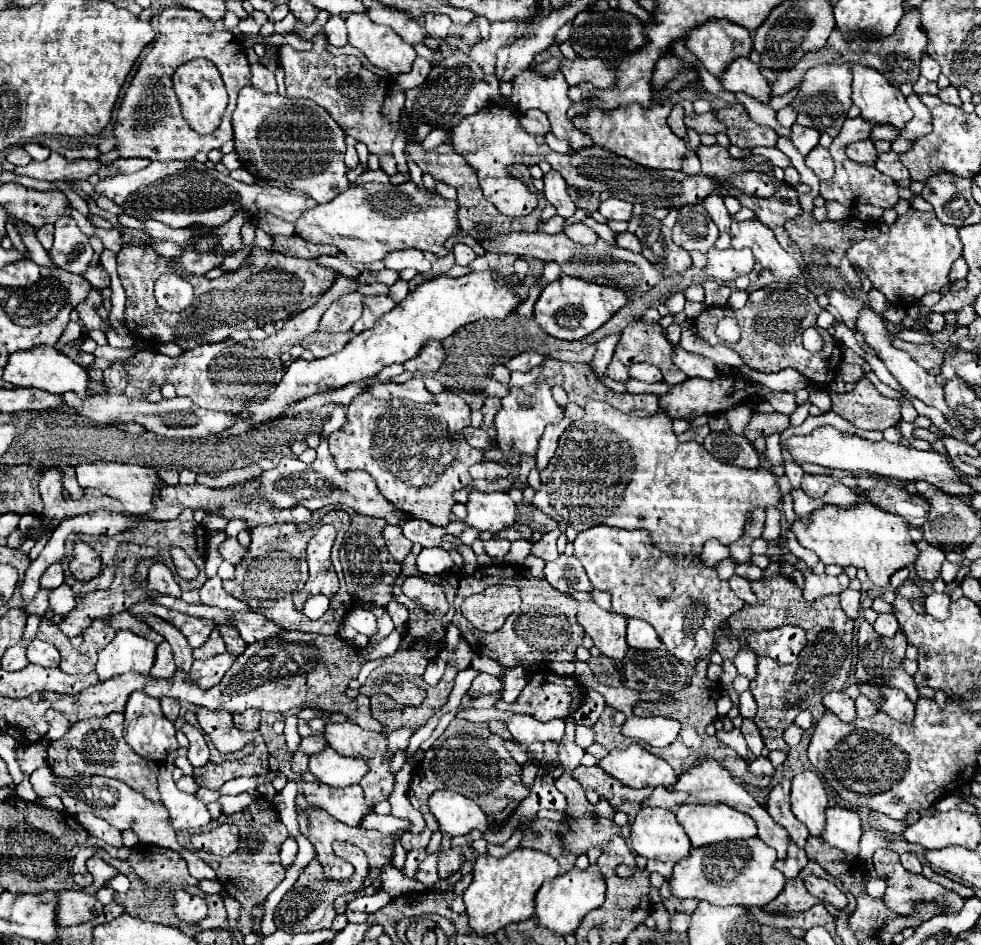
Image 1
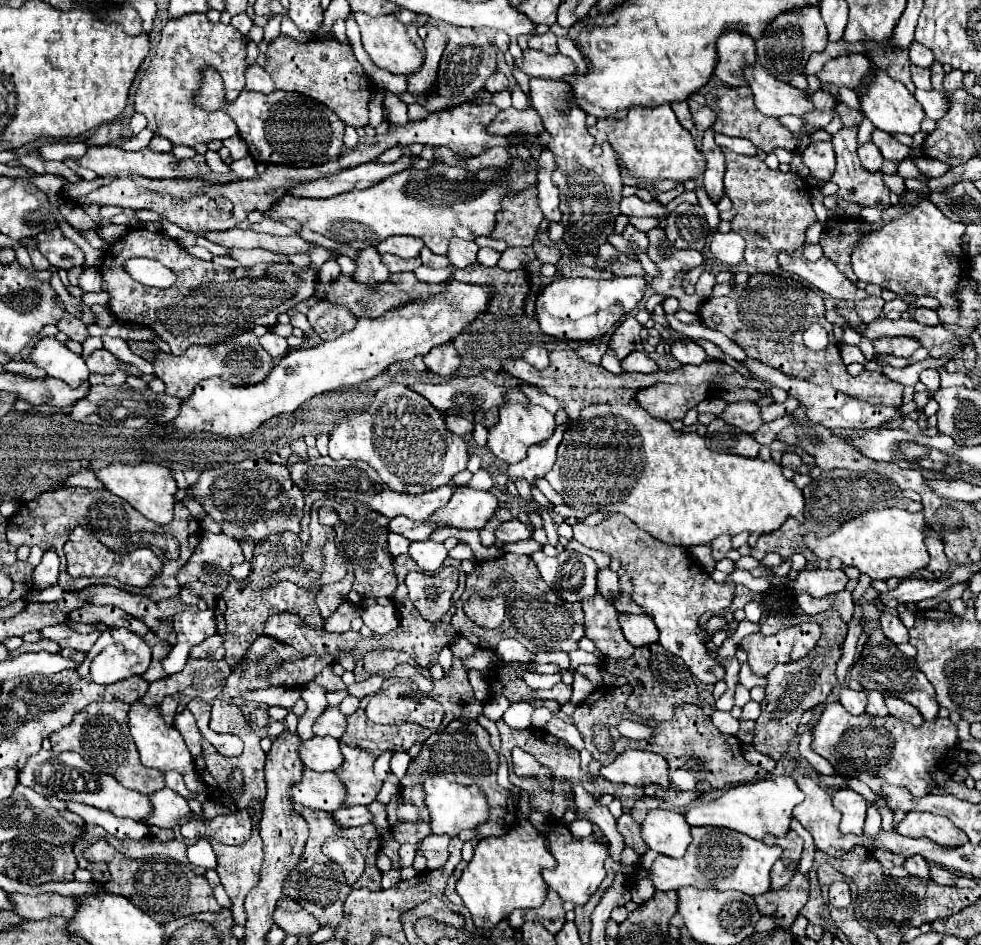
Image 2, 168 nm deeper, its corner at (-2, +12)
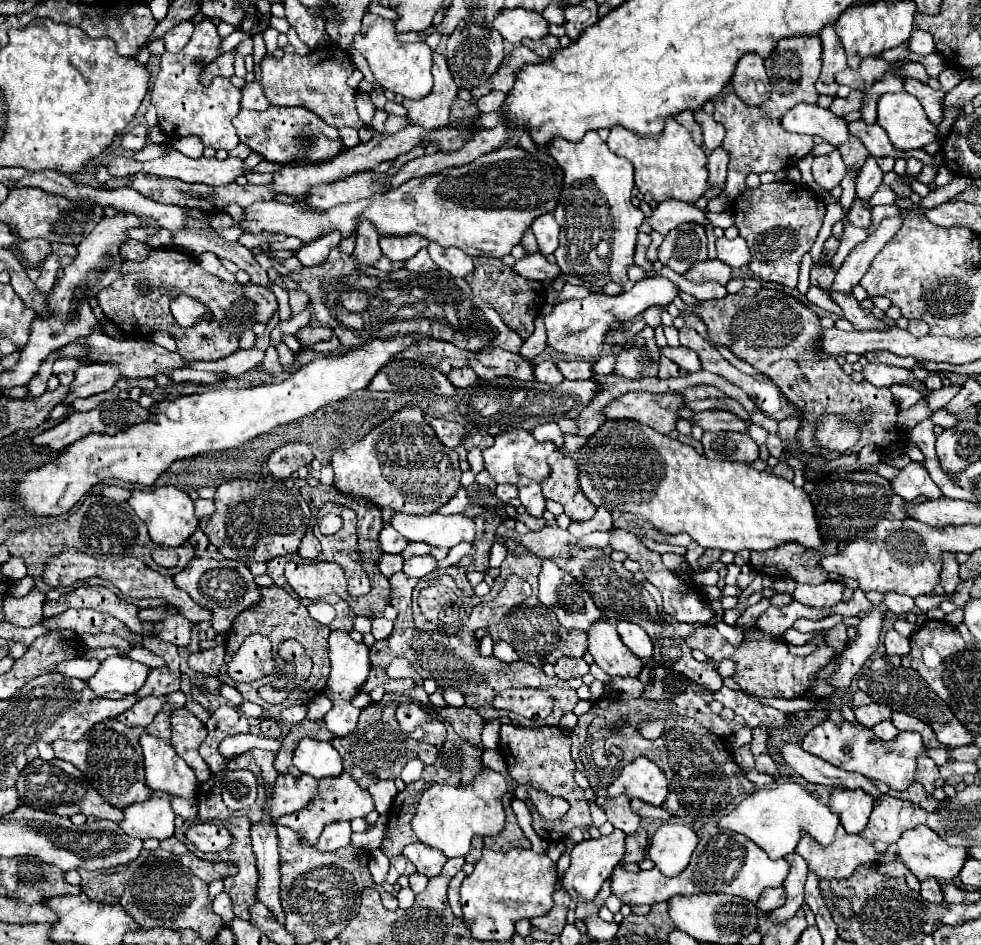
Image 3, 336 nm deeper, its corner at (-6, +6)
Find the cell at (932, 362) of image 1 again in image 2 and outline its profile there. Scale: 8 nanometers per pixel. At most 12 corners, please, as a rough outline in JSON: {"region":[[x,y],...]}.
{"region":[[880,338],[876,356],[904,356],[920,344],[912,338]]}

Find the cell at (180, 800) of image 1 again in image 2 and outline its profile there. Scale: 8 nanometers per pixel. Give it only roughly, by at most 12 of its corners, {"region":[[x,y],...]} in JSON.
{"region":[[170,788],[148,796],[152,814],[144,824],[174,828],[190,814],[188,800]]}

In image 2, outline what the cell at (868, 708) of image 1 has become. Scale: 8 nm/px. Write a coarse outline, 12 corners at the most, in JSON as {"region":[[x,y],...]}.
{"region":[[876,690],[868,694],[866,712],[888,716],[884,696]]}

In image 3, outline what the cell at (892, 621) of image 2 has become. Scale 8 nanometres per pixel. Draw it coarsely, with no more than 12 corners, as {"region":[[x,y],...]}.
{"region":[[894,628],[886,632],[888,656],[910,652],[910,640]]}

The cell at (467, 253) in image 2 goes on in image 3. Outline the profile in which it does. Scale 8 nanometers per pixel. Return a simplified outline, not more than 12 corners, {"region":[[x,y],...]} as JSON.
{"region":[[430,242],[430,258],[438,268],[464,278],[474,270],[460,248]]}

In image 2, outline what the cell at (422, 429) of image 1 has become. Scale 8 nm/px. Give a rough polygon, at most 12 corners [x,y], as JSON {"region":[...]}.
{"region":[[404,384],[330,434],[400,494],[446,486],[468,444]]}

